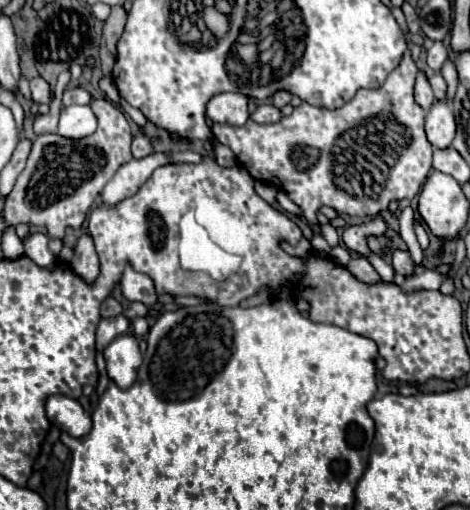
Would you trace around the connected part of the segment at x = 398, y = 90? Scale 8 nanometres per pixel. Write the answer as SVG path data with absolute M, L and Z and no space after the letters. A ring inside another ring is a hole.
M405 52L401 64L387 76L383 88L359 90L351 102L337 110L317 108L303 102L291 116L283 116L275 124L257 124L253 120L249 120L245 128L213 124L213 134L221 144L233 150L237 164L255 180L273 184L299 204L309 224L317 216L319 206L331 206L339 214L349 216L377 216L387 210L391 202L413 200L431 170L433 146L427 142L423 130L425 110L413 100L417 72L411 52Z

